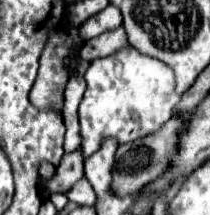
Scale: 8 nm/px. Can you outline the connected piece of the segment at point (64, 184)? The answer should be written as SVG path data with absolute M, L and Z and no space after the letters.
M71 152L71 154L65 154L61 164L57 166L57 172L55 172L55 178L51 180L43 180L41 178L41 186L45 186L45 190L49 194L53 192L61 192L61 194L67 194L75 182L79 182L83 178L83 160L81 160L81 152Z

